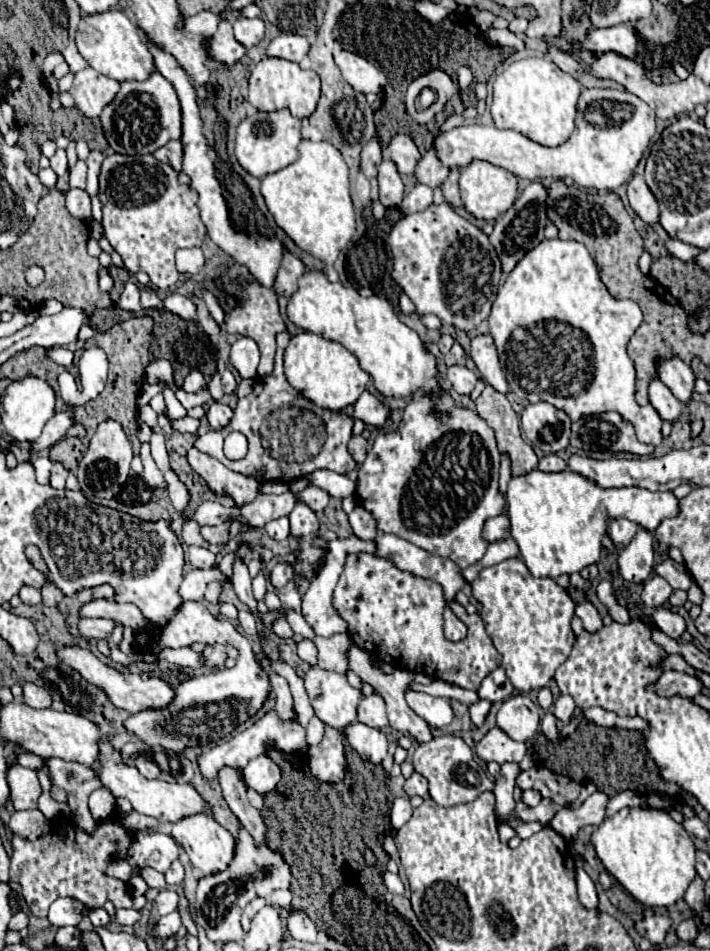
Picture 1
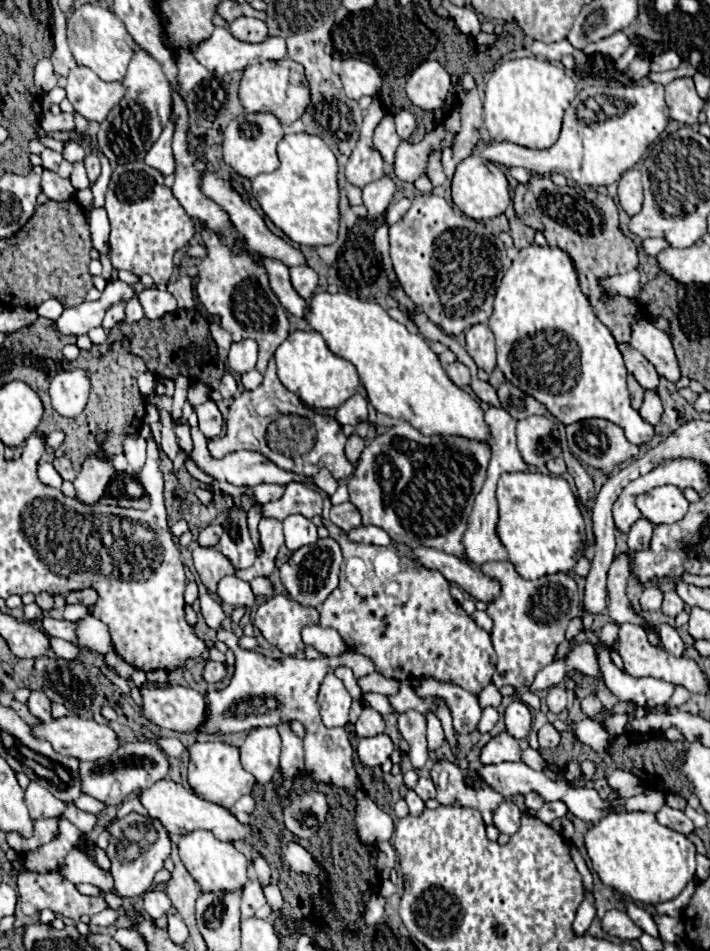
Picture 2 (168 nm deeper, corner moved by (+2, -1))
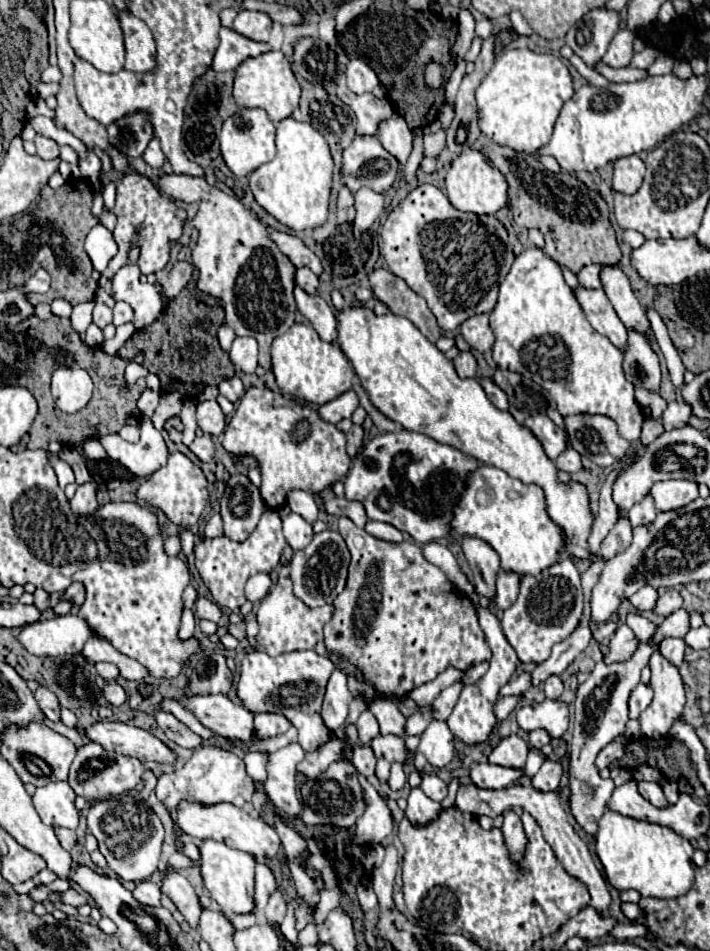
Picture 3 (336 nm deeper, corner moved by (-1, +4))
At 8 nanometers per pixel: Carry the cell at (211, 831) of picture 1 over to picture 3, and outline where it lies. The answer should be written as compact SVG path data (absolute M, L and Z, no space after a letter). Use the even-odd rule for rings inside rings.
M203 839L199 845L199 869L205 887L219 903L221 911L229 917L231 913L249 913L253 911L253 877L255 877L255 859L249 853L227 847L225 843Z

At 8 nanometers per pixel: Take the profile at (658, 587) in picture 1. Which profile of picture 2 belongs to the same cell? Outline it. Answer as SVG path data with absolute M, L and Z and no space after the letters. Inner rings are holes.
M646 586L640 596L642 610L658 610L662 604L662 592L656 586Z

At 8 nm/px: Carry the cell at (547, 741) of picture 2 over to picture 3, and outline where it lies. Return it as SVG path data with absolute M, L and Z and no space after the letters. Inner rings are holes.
M535 729L535 731L529 733L529 743L531 743L535 749L547 745L549 741L551 741L551 737L549 737L549 733L547 733L545 729Z

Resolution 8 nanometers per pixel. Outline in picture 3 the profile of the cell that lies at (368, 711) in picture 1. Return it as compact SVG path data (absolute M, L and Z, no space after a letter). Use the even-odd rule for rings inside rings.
M363 711L355 725L357 725L357 731L359 731L361 743L369 743L373 737L379 735L379 723L377 723L377 719L371 711Z

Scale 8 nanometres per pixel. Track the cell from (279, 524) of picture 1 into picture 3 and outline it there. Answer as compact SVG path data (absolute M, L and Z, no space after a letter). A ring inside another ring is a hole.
M269 509L261 515L257 529L243 543L229 541L227 537L201 539L195 545L195 567L197 567L203 583L209 587L217 605L229 607L229 609L239 609L247 601L245 599L247 579L255 573L271 573L279 565L285 545L287 545L287 541L283 537L283 523L281 523L277 511Z

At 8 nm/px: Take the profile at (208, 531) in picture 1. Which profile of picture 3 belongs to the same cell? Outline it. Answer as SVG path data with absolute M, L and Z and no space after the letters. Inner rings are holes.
M217 513L217 515L213 515L209 521L207 521L207 525L205 525L205 531L203 531L203 535L207 537L207 539L213 539L213 537L219 537L219 535L223 535L223 525L221 525L221 515Z

